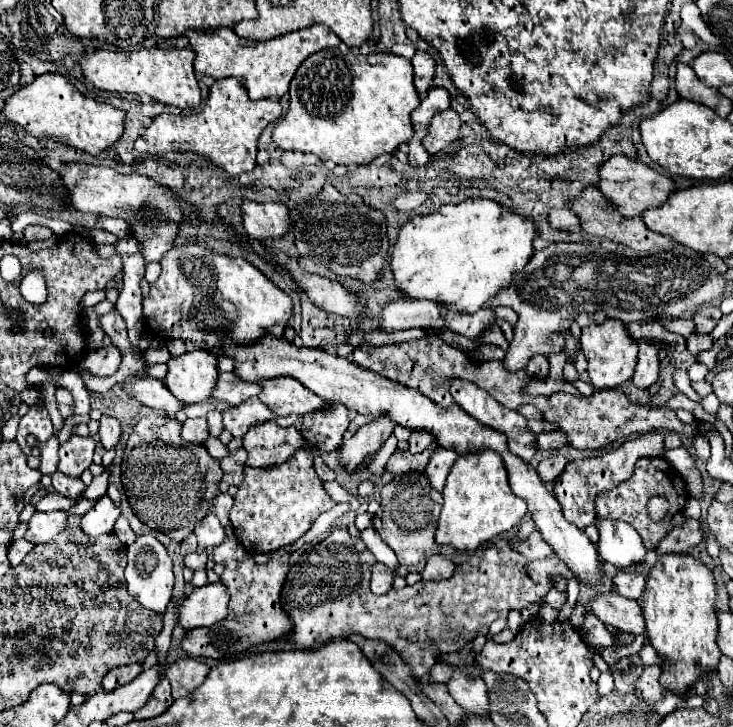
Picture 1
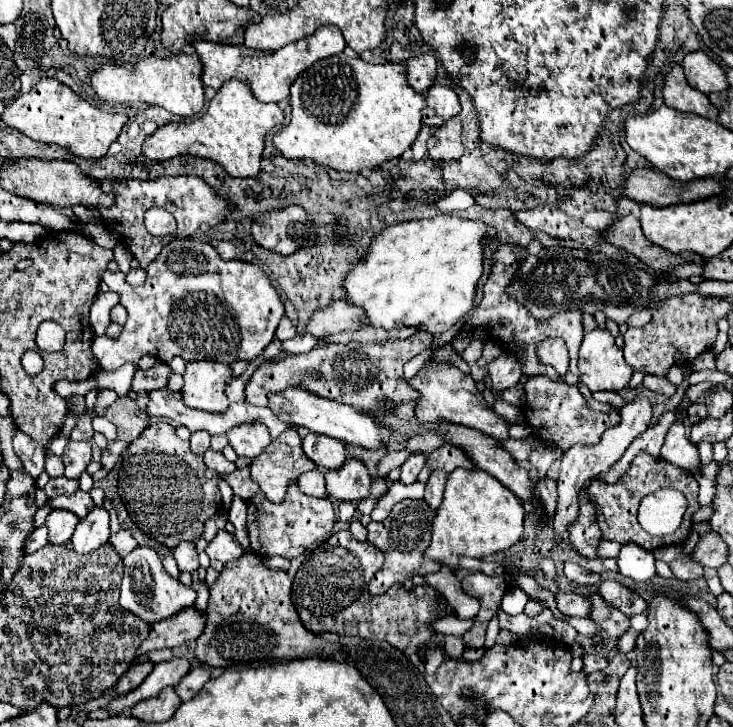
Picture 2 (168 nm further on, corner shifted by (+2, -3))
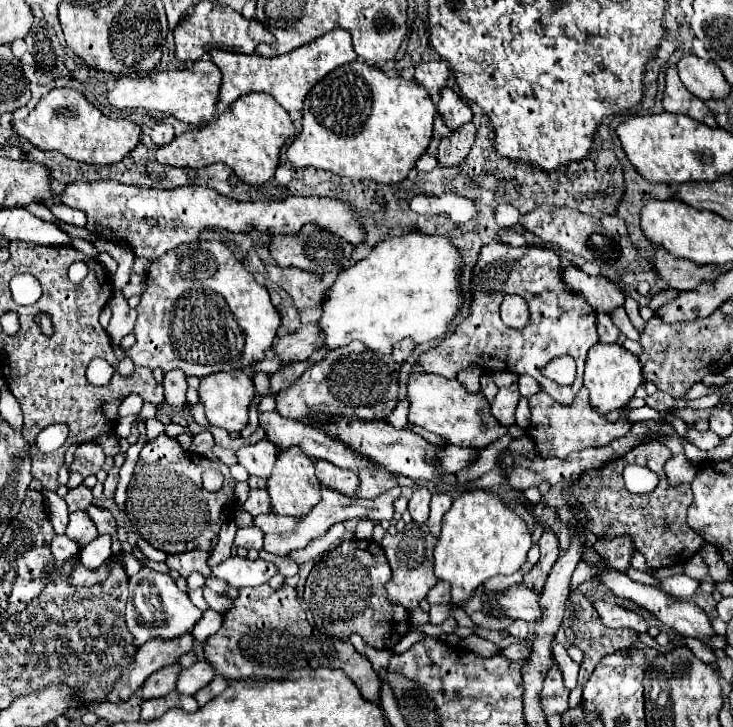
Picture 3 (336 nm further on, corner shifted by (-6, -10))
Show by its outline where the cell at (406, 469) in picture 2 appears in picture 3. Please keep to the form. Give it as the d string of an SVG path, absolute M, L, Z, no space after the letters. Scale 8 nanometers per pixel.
M419 488L413 492L409 500L409 514L415 524L425 524L429 518L429 502L431 502L431 492L427 488Z

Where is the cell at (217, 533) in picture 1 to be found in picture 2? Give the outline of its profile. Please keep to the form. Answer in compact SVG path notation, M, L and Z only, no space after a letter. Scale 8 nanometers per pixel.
M221 529L213 537L213 541L209 541L205 551L211 559L219 559L221 563L229 563L229 561L239 559L239 555L243 553L243 547L241 547L241 543L237 541L235 535Z

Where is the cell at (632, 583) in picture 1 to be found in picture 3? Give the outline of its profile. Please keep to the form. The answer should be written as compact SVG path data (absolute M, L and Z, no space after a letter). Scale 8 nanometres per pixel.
M593 602L601 622L609 628L631 628L635 632L645 632L647 630L647 622L637 614L637 612L631 612L631 610L625 610L621 606L611 606L607 602Z

